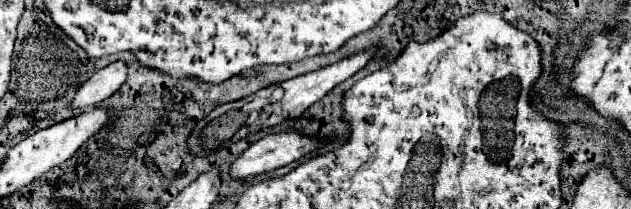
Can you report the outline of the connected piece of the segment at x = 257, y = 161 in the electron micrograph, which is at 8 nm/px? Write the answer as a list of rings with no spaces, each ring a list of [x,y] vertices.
[[[295,132],[263,136],[261,140],[253,142],[245,152],[241,152],[235,162],[231,162],[229,174],[233,180],[239,180],[271,172],[299,160],[301,156],[313,152],[317,146],[317,140]]]

